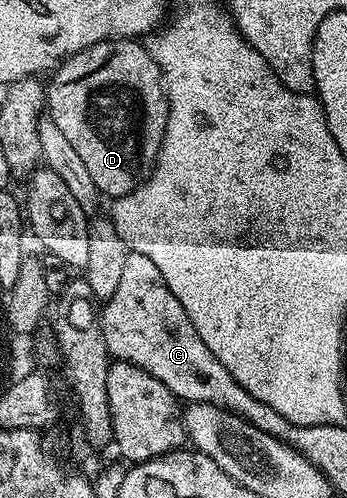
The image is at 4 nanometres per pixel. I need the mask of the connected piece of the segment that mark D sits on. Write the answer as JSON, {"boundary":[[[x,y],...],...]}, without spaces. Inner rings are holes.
{"boundary":[[[133,38],[100,40],[62,60],[51,79],[53,81],[47,84],[48,119],[53,120],[67,142],[71,142],[83,166],[87,166],[87,174],[91,174],[91,182],[95,182],[98,193],[102,197],[116,198],[134,192],[153,173],[169,117],[165,84],[148,47]]]}

